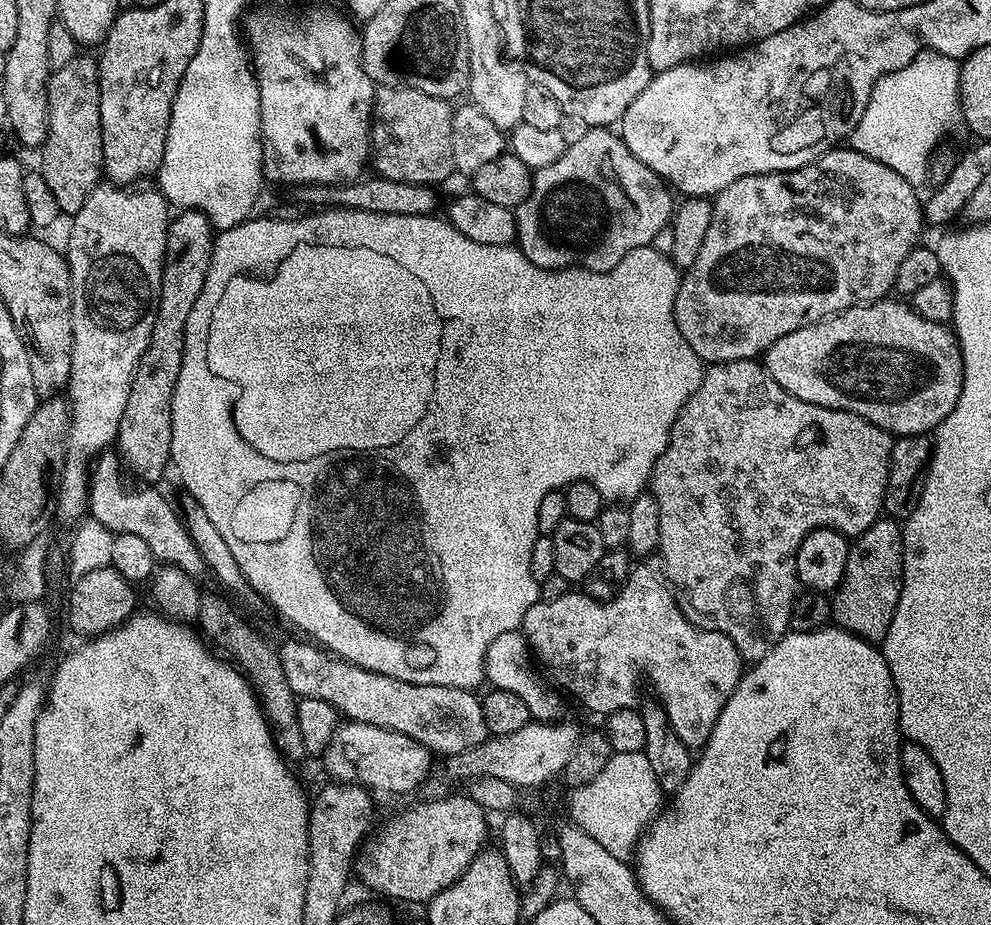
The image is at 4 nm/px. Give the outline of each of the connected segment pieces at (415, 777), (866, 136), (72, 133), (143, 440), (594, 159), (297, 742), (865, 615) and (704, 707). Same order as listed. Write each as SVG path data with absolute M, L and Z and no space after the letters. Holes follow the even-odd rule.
M345 723L337 727L322 757L324 768L333 781L342 784L358 784L373 793L393 792L400 796L412 792L428 776L432 768L433 753L426 746L398 734L369 724Z
M885 71L881 79L884 84L878 82L874 86L866 110L851 134L850 146L855 152L866 154L866 158L890 166L894 174L902 174L913 186L923 185L928 178L928 159L943 141L940 139L953 131L952 116L961 116L960 84L924 84L920 80L916 92L908 92L908 84L896 88L900 80L890 71Z
M77 54L48 77L48 133L39 149L38 170L50 186L61 213L82 210L89 194L101 183L102 114L100 113L100 65L97 57Z
M181 211L176 215L171 217L168 226L162 290L158 298L154 330L130 382L130 398L126 398L126 410L122 410L118 434L114 441L123 467L127 471L129 468L140 479L137 481L148 486L159 485L164 471L170 468L172 395L178 382L178 370L182 370L186 318L190 318L190 310L194 310L194 302L198 302L198 294L202 294L202 286L210 270L214 239L214 229L206 214Z
M592 126L565 147L558 162L535 169L530 194L514 210L516 239L522 254L534 266L557 268L588 268L592 272L609 272L630 254L630 250L647 248L658 230L669 227L674 211L673 193L650 166L638 162L615 131Z
M223 595L200 597L200 614L198 617L199 631L203 639L223 659L233 663L244 673L249 684L256 692L260 708L272 729L272 738L276 742L276 751L289 761L305 759L306 753L302 746L302 730L298 730L298 714L296 701L298 699L290 690L290 682L286 682L286 674L282 674L280 653L275 647L271 648L230 605Z
M881 518L860 536L851 541L846 570L842 582L831 597L832 620L835 627L844 628L850 634L869 642L883 642L890 630L894 610L900 597L900 581L904 579L904 534L901 525L892 518Z
M644 558L639 561L640 565L633 567L628 574L628 581L622 586L622 590L612 600L603 602L585 596L583 591L570 590L562 598L557 598L555 602L546 602L545 600L537 600L534 606L530 606L530 610L526 610L526 618L522 625L522 635L528 641L529 649L533 652L535 659L540 661L550 670L550 676L556 680L564 689L568 690L576 699L580 700L588 709L598 713L598 716L605 716L613 713L614 710L628 709L635 707L639 702L638 694L640 692L640 682L642 678L652 684L652 688L656 691L655 699L659 705L664 708L669 718L669 724L673 730L678 730L678 738L682 740L685 746L691 750L703 749L707 744L710 734L714 730L714 722L718 722L718 714L722 714L722 706L726 706L726 702L730 698L730 694L734 694L734 690L738 686L742 675L742 661L740 652L734 646L734 642L730 642L730 638L726 638L726 634L721 632L707 632L705 628L695 628L689 620L684 616L684 611L680 609L680 605L676 599L675 591L670 587L667 576L664 575L664 565L659 559ZM608 624L620 624L618 626L618 640L622 640L620 644L634 644L628 648L608 648Z

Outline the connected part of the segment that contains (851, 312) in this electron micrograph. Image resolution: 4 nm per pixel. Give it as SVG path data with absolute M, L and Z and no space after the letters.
M885 298L872 304L857 304L835 316L826 316L816 324L802 326L786 338L778 338L774 346L763 353L764 369L794 398L817 404L823 408L837 408L852 412L866 422L892 433L893 437L923 436L935 433L940 423L962 394L962 354L956 333L948 324L930 322L914 311L903 299Z

